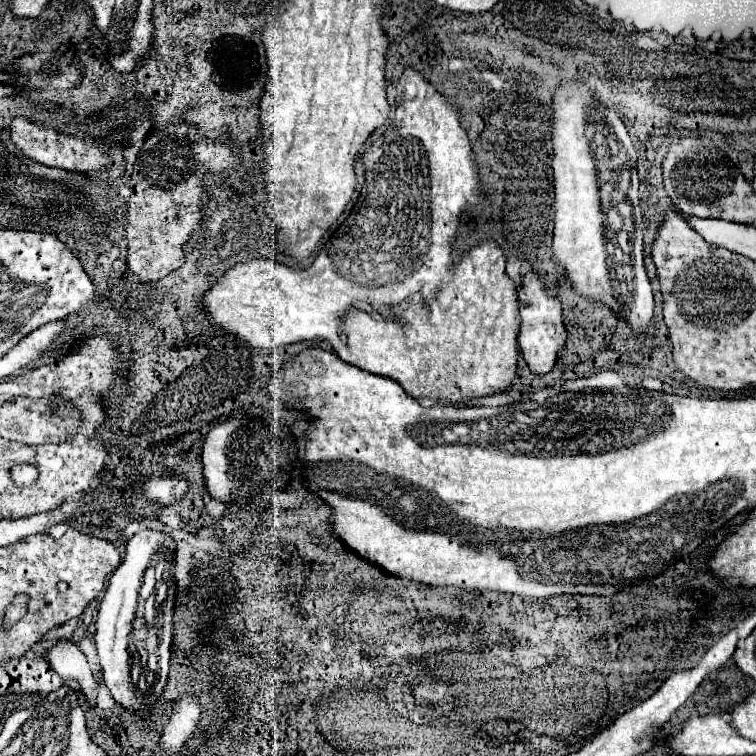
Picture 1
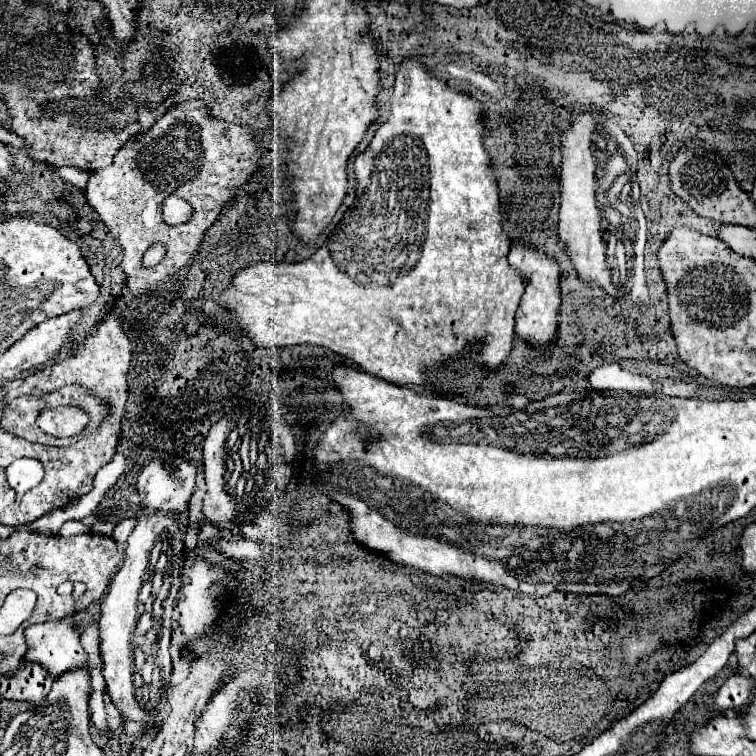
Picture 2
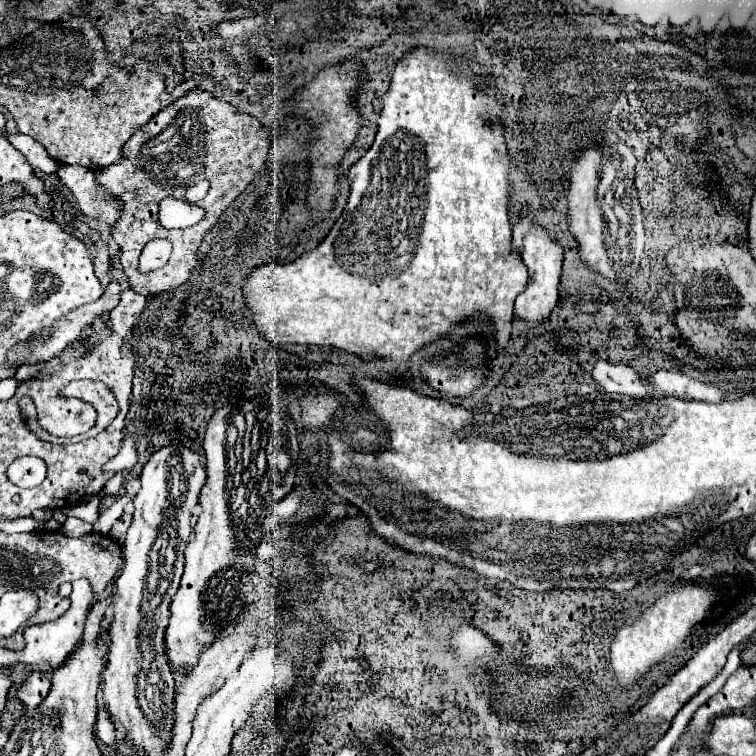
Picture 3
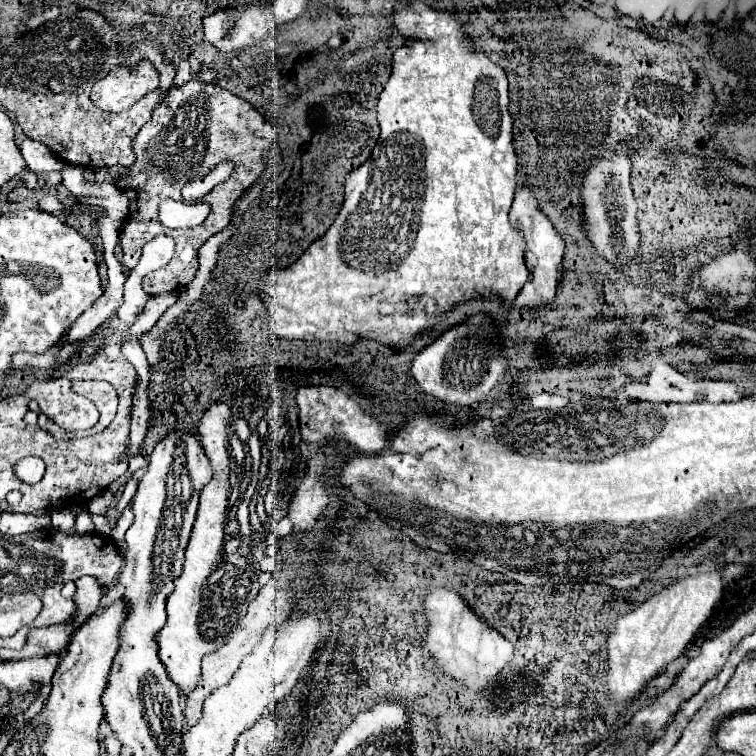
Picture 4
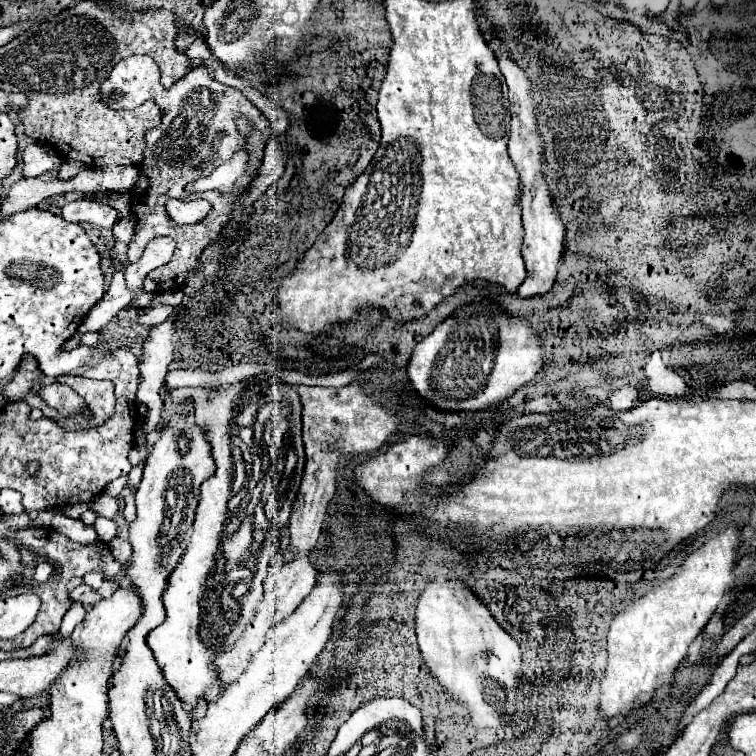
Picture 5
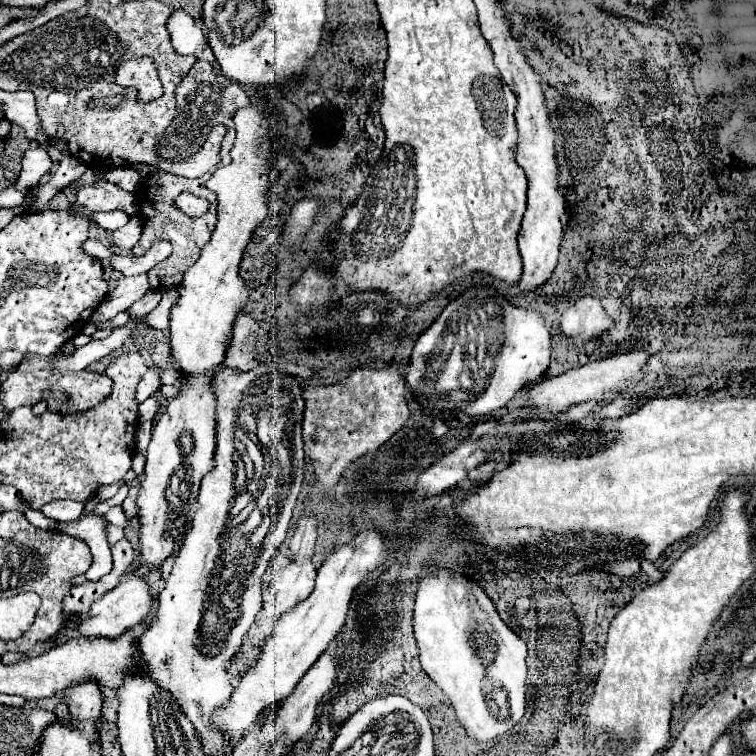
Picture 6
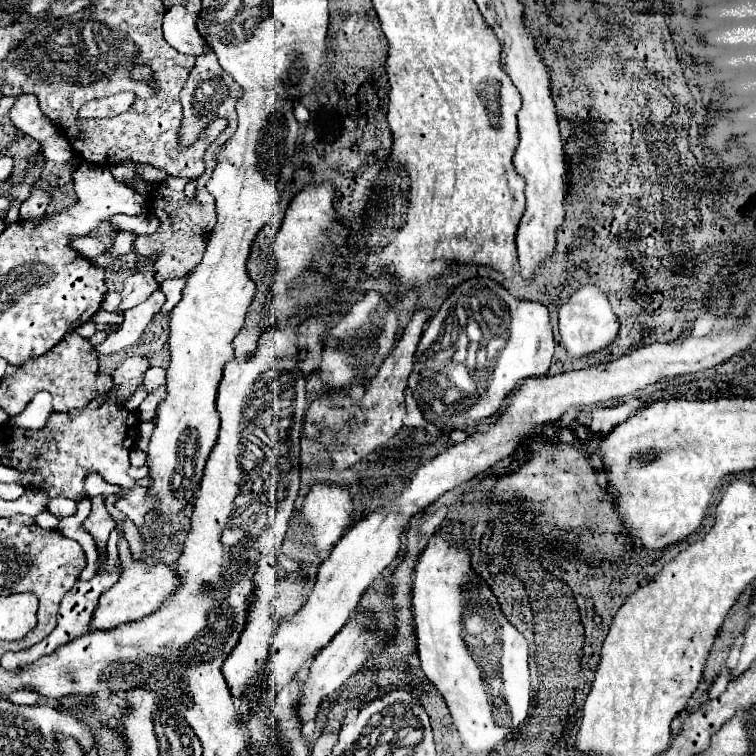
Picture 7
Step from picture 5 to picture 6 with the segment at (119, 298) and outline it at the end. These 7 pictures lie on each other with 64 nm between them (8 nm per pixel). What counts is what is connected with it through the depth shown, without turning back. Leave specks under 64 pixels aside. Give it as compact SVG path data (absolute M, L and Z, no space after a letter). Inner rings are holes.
M140 274L140 276L130 276L130 278L122 278L116 286L114 292L110 292L110 302L108 304L100 304L100 308L96 310L102 316L102 322L114 318L118 312L128 310L136 300L140 300L146 292L150 290L150 282L148 282L148 274Z

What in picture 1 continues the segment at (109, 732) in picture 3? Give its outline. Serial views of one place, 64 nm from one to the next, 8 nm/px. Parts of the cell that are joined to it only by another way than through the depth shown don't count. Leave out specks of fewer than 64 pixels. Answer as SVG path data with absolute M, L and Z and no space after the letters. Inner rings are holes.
M70 638L58 640L54 646L46 648L46 662L50 664L50 668L64 682L78 682L88 702L92 707L97 708L97 692L99 692L100 686L93 677L92 670L88 666L88 660L86 660L84 652L82 650L70 650L70 648L78 648Z

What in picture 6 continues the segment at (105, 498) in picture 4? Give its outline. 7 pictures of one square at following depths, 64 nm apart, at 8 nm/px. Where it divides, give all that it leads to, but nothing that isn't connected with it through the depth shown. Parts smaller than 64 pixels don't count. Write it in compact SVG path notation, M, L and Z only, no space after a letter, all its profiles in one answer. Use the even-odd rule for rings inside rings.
M114 506L114 508L112 508L112 510L108 510L104 516L108 518L108 522L110 522L110 524L122 526L122 528L128 528L128 526L130 526L130 520L128 520L128 516L122 512L122 508L120 508L120 506Z

